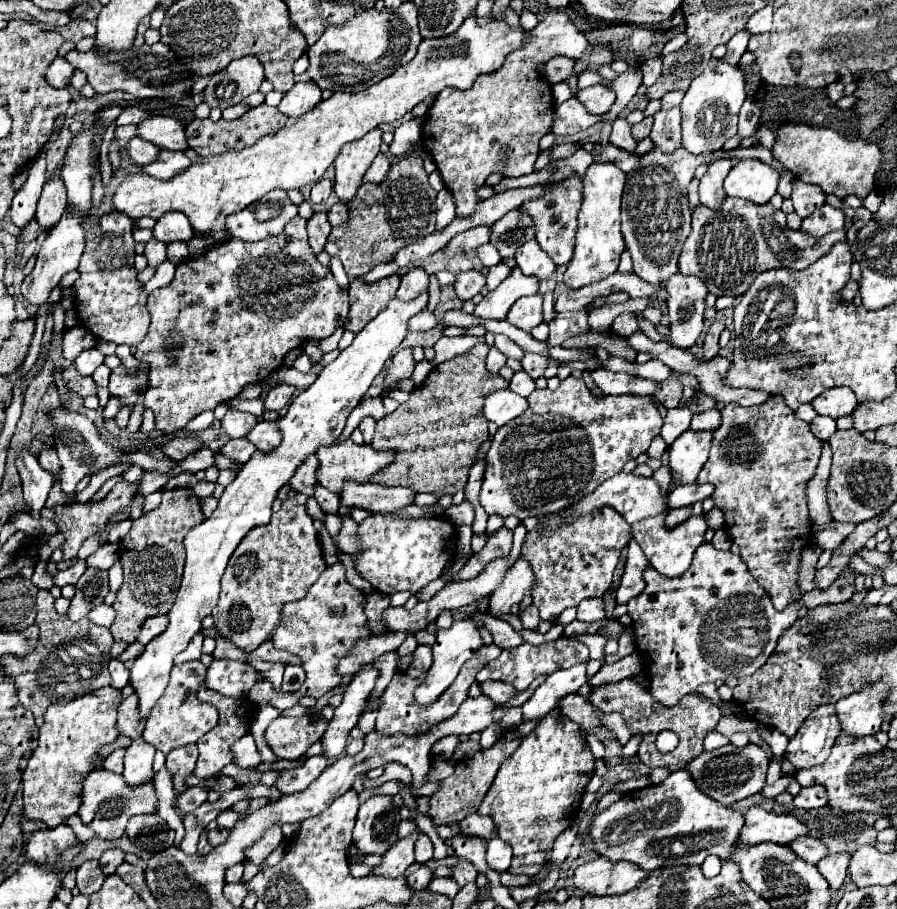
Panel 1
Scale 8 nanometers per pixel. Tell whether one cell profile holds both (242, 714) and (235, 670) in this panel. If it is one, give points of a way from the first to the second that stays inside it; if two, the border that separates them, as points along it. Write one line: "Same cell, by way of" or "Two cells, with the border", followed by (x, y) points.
Two cells, with the border (205, 682), (208, 689), (212, 689), (212, 691), (221, 693), (223, 696), (237, 698), (248, 696)

